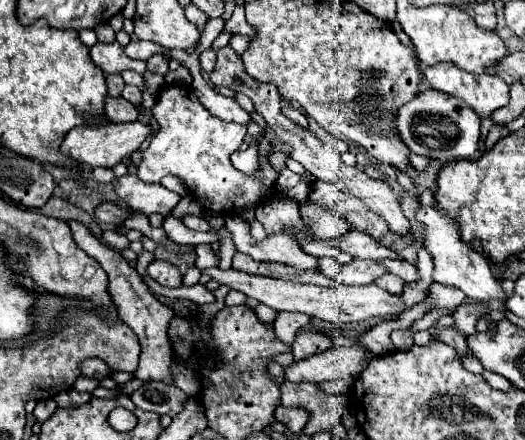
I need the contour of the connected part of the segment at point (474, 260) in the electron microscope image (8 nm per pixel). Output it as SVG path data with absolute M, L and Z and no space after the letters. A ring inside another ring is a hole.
M420 206L416 212L416 218L426 224L426 238L424 238L424 246L426 250L432 254L434 258L434 282L442 282L442 284L450 284L460 288L468 298L476 298L480 302L498 302L504 304L506 302L506 294L500 286L500 282L494 278L492 266L490 262L474 248L470 248L468 244L464 244L460 240L460 232L458 232L458 224L454 224L446 214L442 214L436 208L426 208Z

